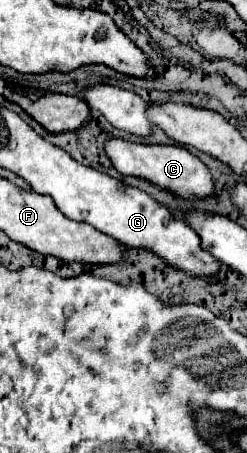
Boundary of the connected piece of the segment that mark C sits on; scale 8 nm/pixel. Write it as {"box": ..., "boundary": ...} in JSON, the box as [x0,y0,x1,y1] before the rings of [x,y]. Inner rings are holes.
{"box":[106,138,216,198],"boundary":[[[112,138],[106,142],[106,154],[112,160],[112,166],[124,176],[136,176],[152,182],[160,190],[168,190],[178,198],[212,198],[216,196],[212,174],[208,172],[206,164],[192,156],[186,148],[178,146],[148,146],[148,144],[134,144],[126,140]]]}

